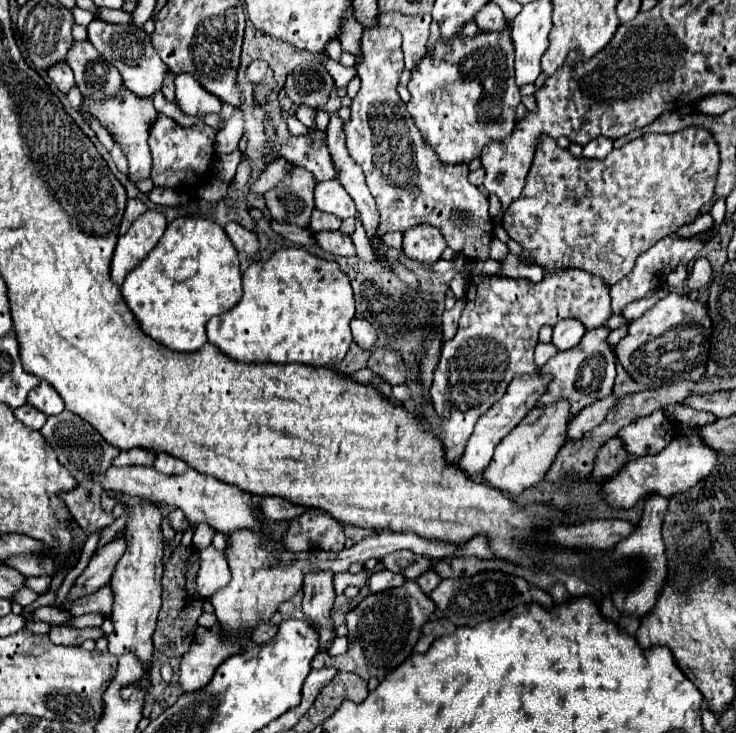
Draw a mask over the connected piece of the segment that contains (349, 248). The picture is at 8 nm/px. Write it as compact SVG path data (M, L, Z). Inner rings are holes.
M321 231L315 233L317 243L321 249L333 253L333 255L343 255L343 257L357 257L357 251L353 247L353 241L349 235L341 231Z

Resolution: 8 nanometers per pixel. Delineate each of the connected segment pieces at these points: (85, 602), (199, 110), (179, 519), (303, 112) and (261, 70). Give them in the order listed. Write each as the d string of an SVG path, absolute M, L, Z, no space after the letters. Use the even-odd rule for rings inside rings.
M111 585L101 587L97 593L93 593L91 597L83 597L77 599L73 605L63 605L63 609L71 611L73 615L85 615L85 613L101 613L103 617L111 615L113 609L113 591Z
M179 73L173 79L177 99L181 101L181 111L187 115L207 115L221 111L221 99L209 93L201 83L195 81L191 73Z
M179 508L173 510L167 516L167 519L170 521L175 532L185 532L189 527L189 523L185 519L183 511Z
M299 107L295 115L297 115L297 119L299 119L305 127L315 125L315 109L309 109L309 107Z
M253 61L253 63L247 67L245 77L247 77L247 81L251 81L251 83L259 83L259 81L263 79L263 75L265 75L267 69L269 69L267 61Z

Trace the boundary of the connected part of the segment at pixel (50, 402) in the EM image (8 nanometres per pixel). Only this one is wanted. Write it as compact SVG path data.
M41 381L31 393L29 393L29 399L27 399L35 409L43 411L45 415L57 415L65 409L65 403L63 399L59 397L59 393L47 383L47 381Z

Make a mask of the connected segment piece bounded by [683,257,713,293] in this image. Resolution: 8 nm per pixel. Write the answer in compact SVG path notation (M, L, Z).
M699 257L693 267L691 267L691 275L687 279L687 285L683 289L683 293L689 293L691 289L701 289L705 285L709 285L713 279L713 271L711 271L711 265L705 257Z

